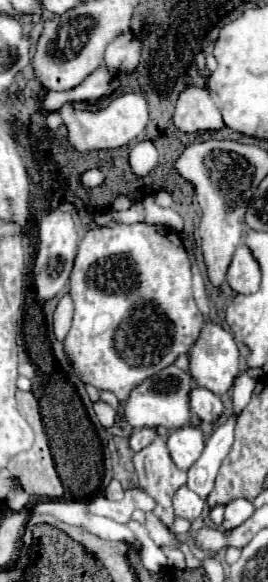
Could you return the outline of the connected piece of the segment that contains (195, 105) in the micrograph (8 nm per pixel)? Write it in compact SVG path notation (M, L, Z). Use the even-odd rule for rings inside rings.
M187 87L177 101L175 109L175 127L185 133L197 131L219 131L225 127L219 109L209 97L207 89Z

